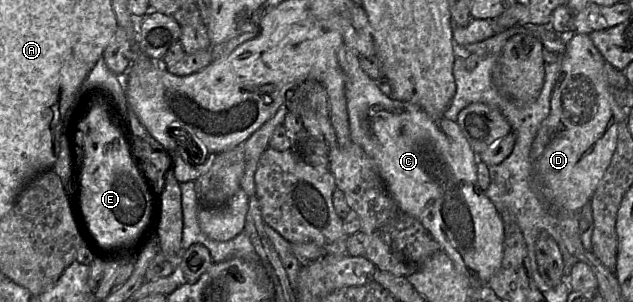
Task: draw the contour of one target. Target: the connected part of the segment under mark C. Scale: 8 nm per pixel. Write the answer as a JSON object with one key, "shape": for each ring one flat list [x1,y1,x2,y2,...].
{"shape":[[342,44,338,48,337,60,339,67,341,68,345,77,345,94,347,100,351,140,359,145,365,151,365,153,375,162,390,196,399,206,399,208,403,212,417,219,424,226,424,228,438,242,441,250,447,254,455,267,469,279,470,285,487,286,491,277,496,273,496,271,502,264,505,239,504,223,494,203,485,195,485,193,480,189,478,185,478,155,471,148,457,121,452,121,445,117,442,117,440,119,433,119,419,106,396,100,395,98,383,93,378,87,377,83,361,69,359,53,356,50,348,47,347,45]]}

